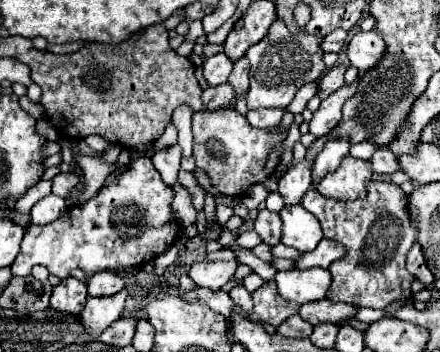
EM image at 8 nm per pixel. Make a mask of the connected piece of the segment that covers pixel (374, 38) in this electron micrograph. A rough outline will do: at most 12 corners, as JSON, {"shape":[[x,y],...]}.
{"shape":[[376,31],[356,33],[346,49],[350,65],[368,71],[384,53]]}

